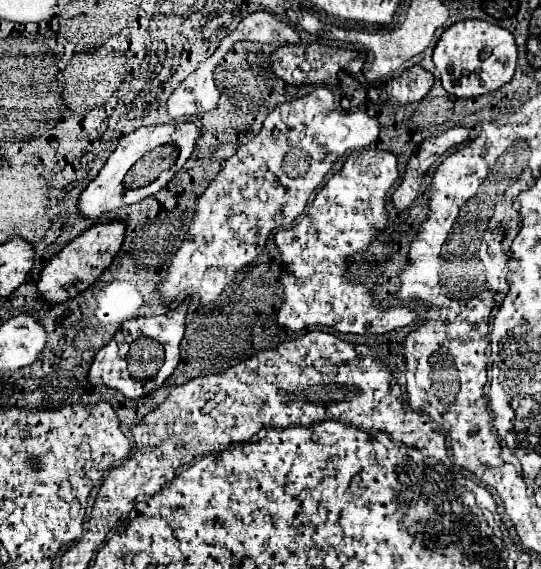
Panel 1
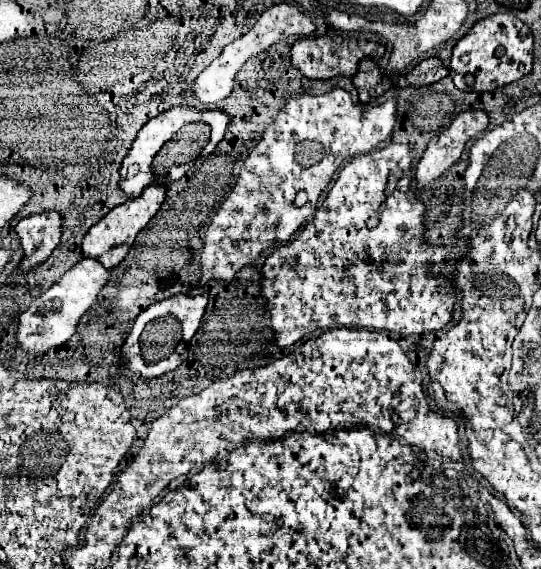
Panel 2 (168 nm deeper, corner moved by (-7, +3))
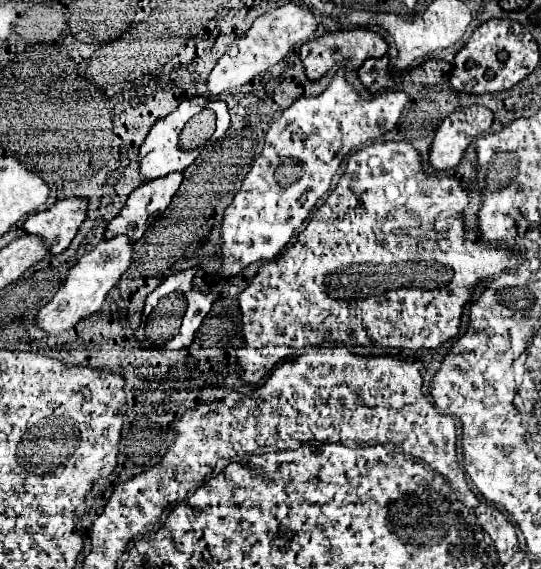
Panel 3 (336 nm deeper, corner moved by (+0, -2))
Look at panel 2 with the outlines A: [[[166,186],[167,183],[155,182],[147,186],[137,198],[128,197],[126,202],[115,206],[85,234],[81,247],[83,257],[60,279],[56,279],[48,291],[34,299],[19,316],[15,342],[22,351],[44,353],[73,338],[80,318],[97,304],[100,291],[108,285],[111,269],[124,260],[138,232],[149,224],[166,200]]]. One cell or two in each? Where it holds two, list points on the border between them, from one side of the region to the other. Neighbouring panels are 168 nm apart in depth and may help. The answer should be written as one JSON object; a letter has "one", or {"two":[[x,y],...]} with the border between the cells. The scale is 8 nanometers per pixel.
{"A":{"two":[[83,257],[94,257],[110,269]]}}

